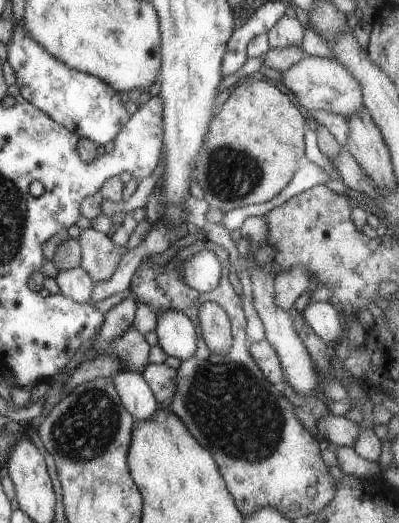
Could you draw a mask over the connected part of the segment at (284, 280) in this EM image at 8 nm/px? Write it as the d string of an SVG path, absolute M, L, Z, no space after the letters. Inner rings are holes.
M300 267L280 273L274 278L275 301L278 308L289 311L310 285L309 274Z

